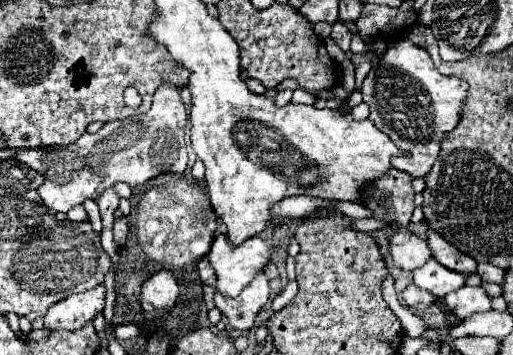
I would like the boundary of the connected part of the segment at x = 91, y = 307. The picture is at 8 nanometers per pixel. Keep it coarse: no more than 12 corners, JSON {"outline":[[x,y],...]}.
{"outline":[[105,285],[49,307],[45,327],[81,329],[105,309]]}

